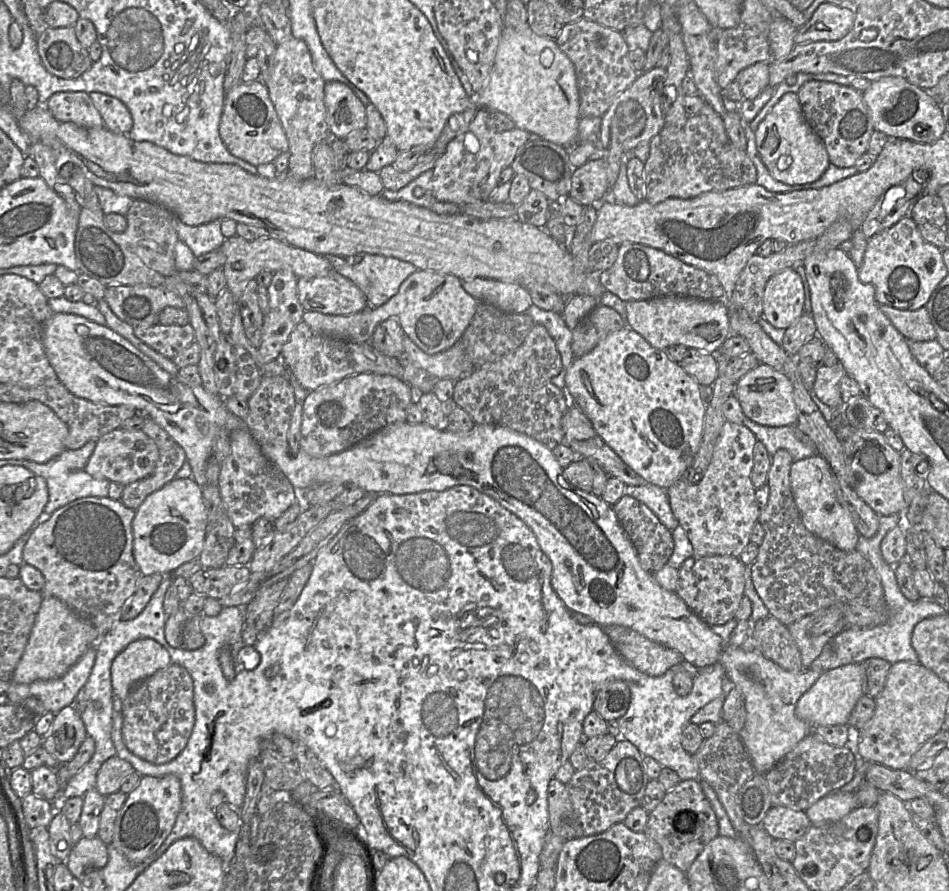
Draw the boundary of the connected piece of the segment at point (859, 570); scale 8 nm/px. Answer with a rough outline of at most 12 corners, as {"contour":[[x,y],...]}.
{"contour":[[785,449],[771,458],[749,566],[786,626],[835,604],[849,627],[888,619],[881,580],[803,524]]}

